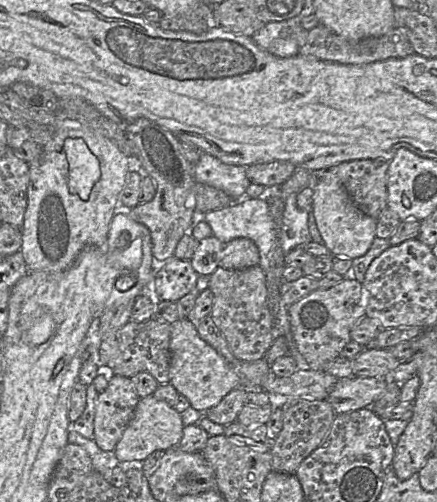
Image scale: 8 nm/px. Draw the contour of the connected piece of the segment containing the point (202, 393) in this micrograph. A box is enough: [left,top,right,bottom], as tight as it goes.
[169,318,241,414]

